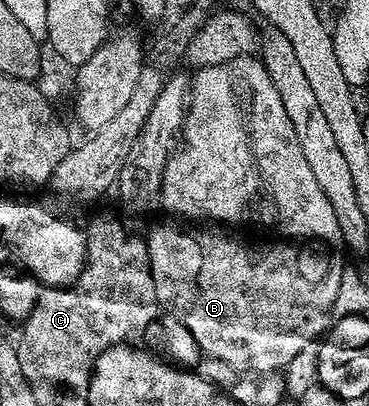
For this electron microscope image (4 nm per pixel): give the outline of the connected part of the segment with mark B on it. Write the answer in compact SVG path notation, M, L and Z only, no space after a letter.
M245 56L226 60L226 64L197 69L195 74L191 79L192 92L188 96L182 141L166 164L158 199L159 205L164 205L165 212L176 218L176 222L169 226L154 227L152 235L147 235L146 238L150 268L154 276L154 292L161 307L184 324L194 340L198 340L201 355L226 360L230 368L240 370L247 376L275 374L283 371L302 348L315 343L329 329L334 300L338 297L339 284L346 267L344 237L338 228L338 216L334 216L334 207L330 205L330 200L326 200L326 192L322 192L310 164L306 164L306 156L302 156L298 136L294 136L294 124L290 124L290 116L286 116L282 99L278 97L278 91L259 57Z

